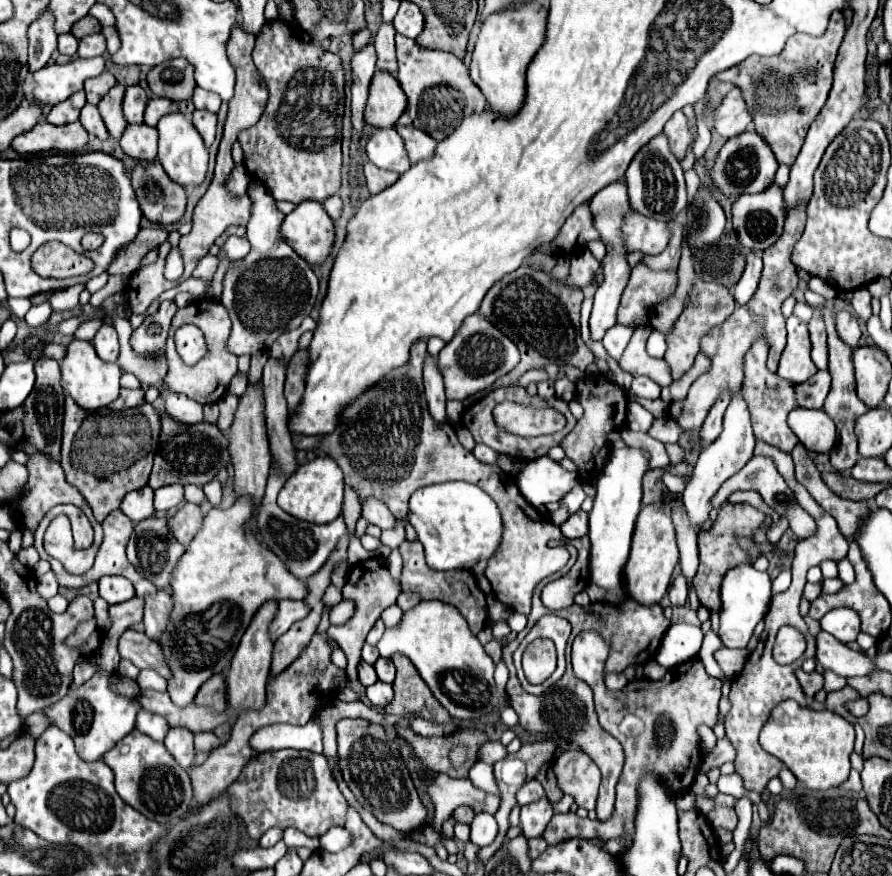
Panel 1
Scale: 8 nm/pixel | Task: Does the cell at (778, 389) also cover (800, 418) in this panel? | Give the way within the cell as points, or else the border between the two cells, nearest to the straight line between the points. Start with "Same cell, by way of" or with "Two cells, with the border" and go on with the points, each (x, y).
Two cells, with the border (799, 407), (792, 410), (787, 419), (788, 426), (791, 426), (792, 432), (798, 437), (799, 444)

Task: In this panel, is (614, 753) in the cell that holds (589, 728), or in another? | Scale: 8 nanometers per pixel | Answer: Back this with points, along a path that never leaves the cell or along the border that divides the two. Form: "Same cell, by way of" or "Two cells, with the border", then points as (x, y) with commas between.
Same cell, by way of (614, 752)

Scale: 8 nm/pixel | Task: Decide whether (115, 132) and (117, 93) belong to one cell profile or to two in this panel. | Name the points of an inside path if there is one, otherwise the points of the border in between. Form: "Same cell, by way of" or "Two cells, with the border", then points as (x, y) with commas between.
Same cell, by way of (115, 113)

